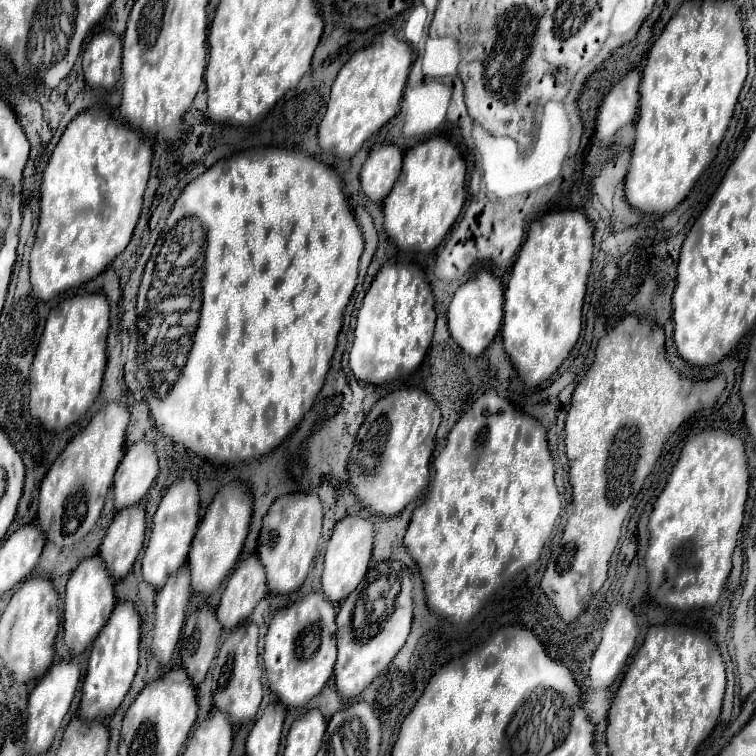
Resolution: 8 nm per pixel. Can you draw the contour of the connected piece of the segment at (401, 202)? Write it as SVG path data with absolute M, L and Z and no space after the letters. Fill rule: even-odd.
M436 135L436 137L430 137L428 141L414 145L412 149L408 149L404 153L402 173L400 173L396 185L392 187L390 195L384 199L384 229L386 229L388 237L400 249L416 245L422 251L434 251L440 245L440 241L444 239L444 235L448 233L448 229L452 227L452 223L458 219L464 203L466 203L466 165L464 165L464 159L460 157L454 143L450 143L442 135Z

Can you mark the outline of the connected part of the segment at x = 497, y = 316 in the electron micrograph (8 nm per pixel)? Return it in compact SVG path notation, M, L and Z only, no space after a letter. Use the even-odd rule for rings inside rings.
M486 269L478 271L472 279L468 279L464 285L456 289L448 307L448 329L452 339L462 347L466 355L478 357L496 337L502 325L502 297L504 297L502 281Z

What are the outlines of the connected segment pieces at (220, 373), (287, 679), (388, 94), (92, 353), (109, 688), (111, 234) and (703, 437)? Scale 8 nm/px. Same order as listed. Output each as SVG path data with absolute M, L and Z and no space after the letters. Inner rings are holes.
M280 147L254 151L238 153L230 161L220 159L206 173L198 175L184 187L166 221L164 229L172 229L180 217L196 217L204 223L206 231L214 231L206 237L206 273L200 295L178 315L162 313L158 319L156 311L138 309L138 365L142 367L146 359L152 359L148 361L150 375L160 377L156 381L160 385L146 385L150 417L166 437L216 463L248 461L266 455L310 411L324 385L364 251L362 231L342 191L342 179L332 167L302 151ZM146 323L152 329L144 337ZM160 343L162 349L170 351L186 349L186 363L178 379L172 379L174 357L172 353L160 353Z
M312 591L274 613L264 643L264 667L270 691L278 695L286 707L304 707L332 677L332 667L336 663L334 619L336 603L326 599L322 591Z
M392 31L376 35L370 49L354 53L332 85L326 115L318 129L320 147L340 159L354 157L362 143L398 113L412 61L410 45L396 39Z
M104 293L64 299L50 311L30 369L30 413L48 431L66 429L76 423L98 397L106 367L108 317L110 307Z
M118 601L116 609L112 611L112 621L104 625L100 637L96 637L96 641L92 643L88 671L82 685L80 717L92 721L94 717L108 717L120 707L138 669L138 657L140 657L138 647L140 647L140 617L130 601Z
M90 107L68 123L44 169L40 223L30 253L30 283L42 301L50 301L58 293L92 281L126 249L140 217L142 195L150 177L150 161L150 143L136 133L136 129L112 119L104 109Z
M712 429L694 435L684 445L648 521L648 591L656 603L672 609L688 609L718 601L732 569L732 553L744 521L748 479L744 441L734 433Z

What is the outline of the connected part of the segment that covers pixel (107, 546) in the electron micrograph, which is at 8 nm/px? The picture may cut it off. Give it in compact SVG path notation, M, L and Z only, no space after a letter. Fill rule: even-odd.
M132 505L128 509L118 511L106 531L106 537L100 545L100 557L104 559L106 569L114 579L126 577L142 549L146 531L144 517L144 507Z

